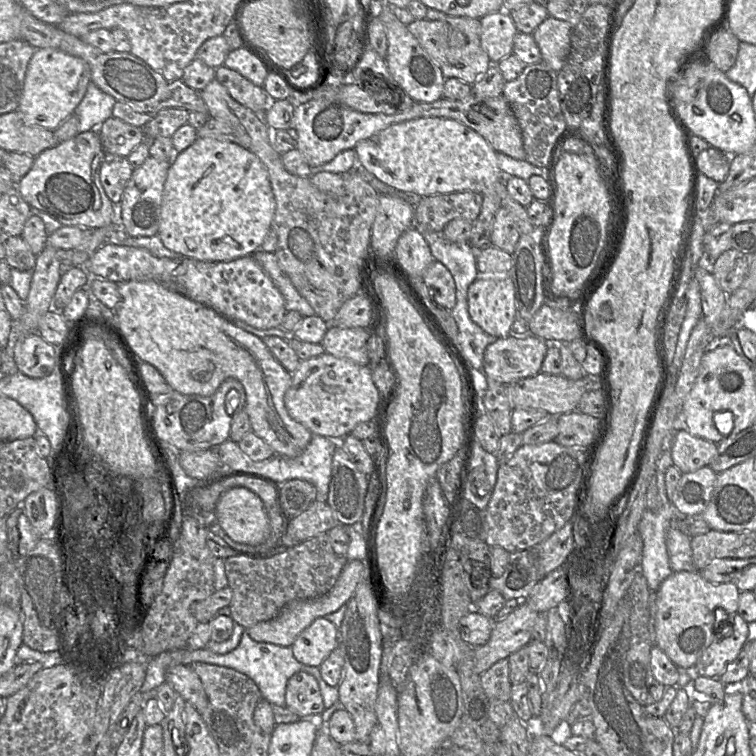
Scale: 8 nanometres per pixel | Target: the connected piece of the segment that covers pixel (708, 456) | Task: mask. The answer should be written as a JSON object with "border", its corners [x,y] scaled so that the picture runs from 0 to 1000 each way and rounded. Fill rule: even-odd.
{"border":[[[899,567],[892,574],[888,604],[901,626],[913,626],[938,616],[948,602],[948,587]]]}

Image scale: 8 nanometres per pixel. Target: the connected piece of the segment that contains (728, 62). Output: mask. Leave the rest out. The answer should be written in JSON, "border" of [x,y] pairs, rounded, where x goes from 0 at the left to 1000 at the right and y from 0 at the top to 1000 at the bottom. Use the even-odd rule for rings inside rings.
{"border":[[[960,32],[938,46],[930,73],[948,91],[960,97],[974,82],[978,57]]]}

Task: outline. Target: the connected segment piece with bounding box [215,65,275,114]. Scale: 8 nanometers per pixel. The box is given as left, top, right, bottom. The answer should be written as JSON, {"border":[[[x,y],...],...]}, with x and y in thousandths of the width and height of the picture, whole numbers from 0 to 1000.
{"border":[[[296,86],[284,90],[284,104],[300,118],[311,134],[339,151],[351,151],[364,135],[349,115],[336,112],[317,97]]]}

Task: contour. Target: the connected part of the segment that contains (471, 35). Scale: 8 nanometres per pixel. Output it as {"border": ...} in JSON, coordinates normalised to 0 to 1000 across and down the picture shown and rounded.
{"border":[[[591,21],[587,26],[548,26],[537,33],[556,61],[582,90],[586,102],[604,103],[624,112],[648,87],[635,58],[634,25]]]}

